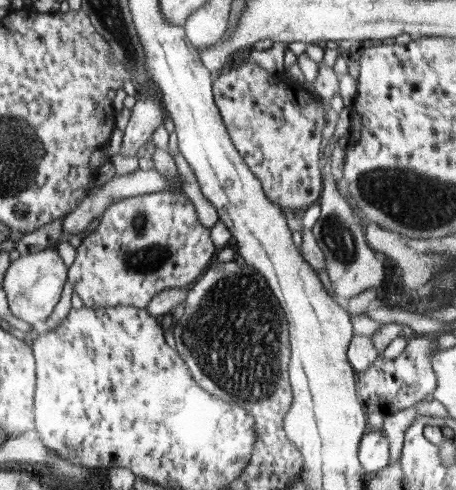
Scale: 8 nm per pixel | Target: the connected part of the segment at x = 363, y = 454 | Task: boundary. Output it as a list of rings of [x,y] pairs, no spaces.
[[[368,429],[362,435],[358,445],[358,458],[365,472],[378,472],[389,464],[388,439],[381,430]]]

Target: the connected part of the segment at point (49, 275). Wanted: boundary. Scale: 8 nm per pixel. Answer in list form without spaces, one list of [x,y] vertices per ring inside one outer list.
[[[55,248],[12,259],[3,281],[9,311],[16,318],[21,318],[31,325],[36,322],[46,322],[46,317],[54,311],[58,299],[61,298],[67,278],[68,268]]]

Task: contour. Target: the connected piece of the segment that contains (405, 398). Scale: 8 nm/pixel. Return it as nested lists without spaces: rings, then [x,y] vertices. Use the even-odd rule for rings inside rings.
[[[415,334],[407,342],[398,357],[384,359],[382,354],[378,354],[372,365],[365,371],[356,372],[358,377],[357,396],[368,414],[375,412],[375,410],[384,414],[394,414],[404,408],[412,408],[416,403],[423,401],[428,394],[433,394],[437,378],[432,368],[432,356],[438,350],[434,335]]]

